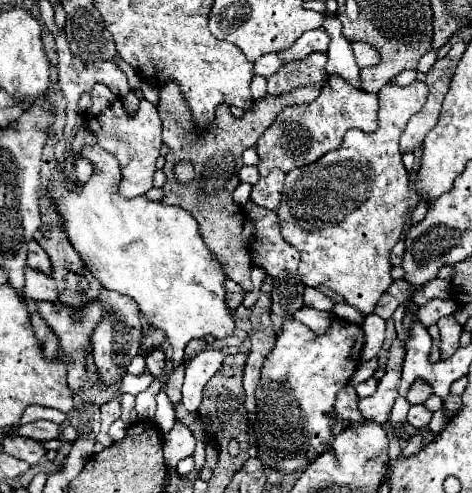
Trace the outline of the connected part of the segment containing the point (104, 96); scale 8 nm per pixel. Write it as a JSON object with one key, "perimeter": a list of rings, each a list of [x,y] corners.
{"perimeter":[[[96,83],[90,91],[92,107],[86,113],[86,125],[98,137],[98,145],[112,153],[122,167],[122,181],[120,181],[120,195],[124,197],[138,197],[152,189],[152,177],[156,171],[156,159],[160,155],[162,137],[160,137],[160,117],[158,109],[142,99],[140,109],[136,115],[126,115],[120,97],[116,97],[106,85]]]}

